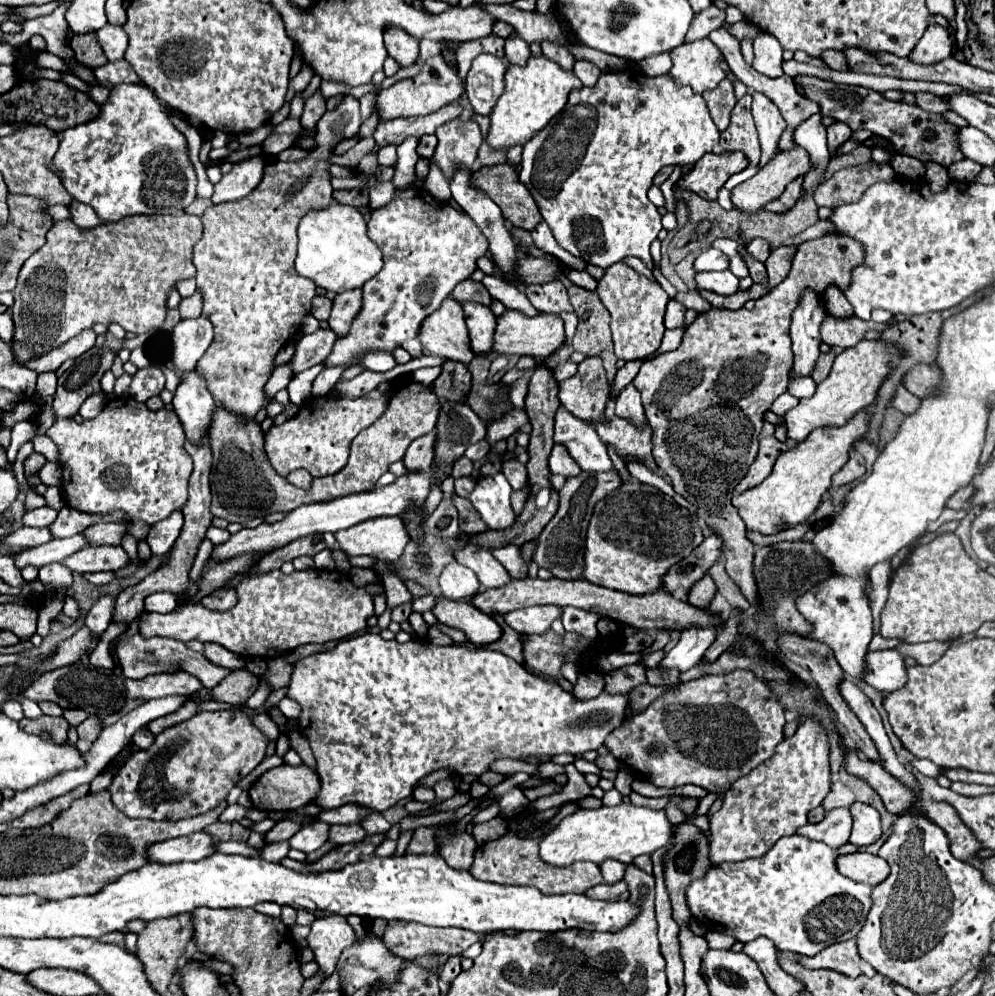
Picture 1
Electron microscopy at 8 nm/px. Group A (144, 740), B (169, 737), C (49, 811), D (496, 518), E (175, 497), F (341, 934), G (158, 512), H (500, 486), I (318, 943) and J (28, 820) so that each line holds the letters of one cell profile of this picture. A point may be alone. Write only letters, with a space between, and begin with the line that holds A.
A
B
C J
D H
E G
F I

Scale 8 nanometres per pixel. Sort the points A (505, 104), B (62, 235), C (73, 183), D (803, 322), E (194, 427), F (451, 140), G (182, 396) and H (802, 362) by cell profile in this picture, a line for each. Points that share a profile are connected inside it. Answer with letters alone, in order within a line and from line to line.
A
B
C
D H
E G
F

